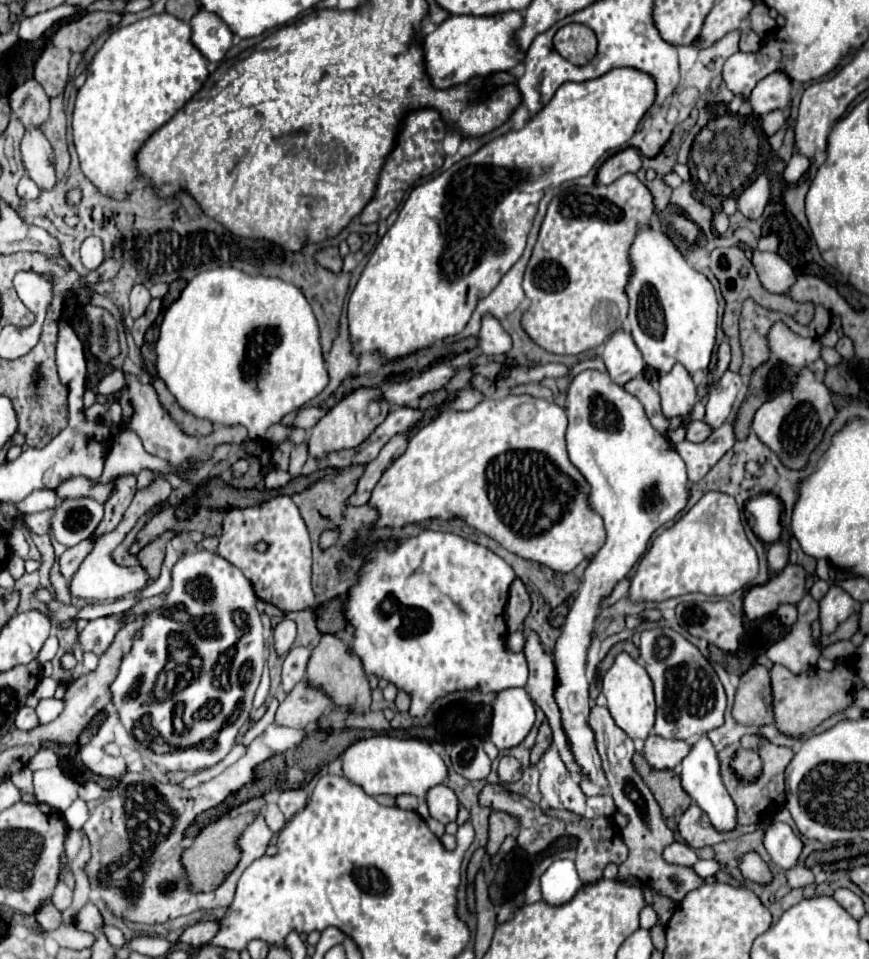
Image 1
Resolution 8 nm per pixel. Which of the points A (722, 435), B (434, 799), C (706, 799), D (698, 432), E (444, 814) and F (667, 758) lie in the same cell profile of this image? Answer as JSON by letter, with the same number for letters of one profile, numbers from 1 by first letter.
{"A":1,"B":2,"C":3,"D":4,"E":2,"F":5}

